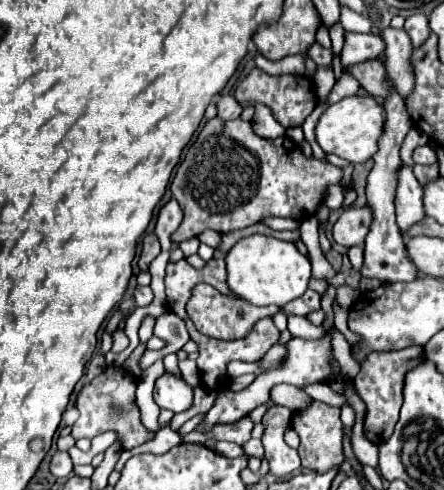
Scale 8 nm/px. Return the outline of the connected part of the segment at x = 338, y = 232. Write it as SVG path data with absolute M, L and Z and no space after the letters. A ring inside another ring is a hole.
M369 206L345 210L333 226L333 238L337 244L351 248L365 242L373 224L373 210Z

